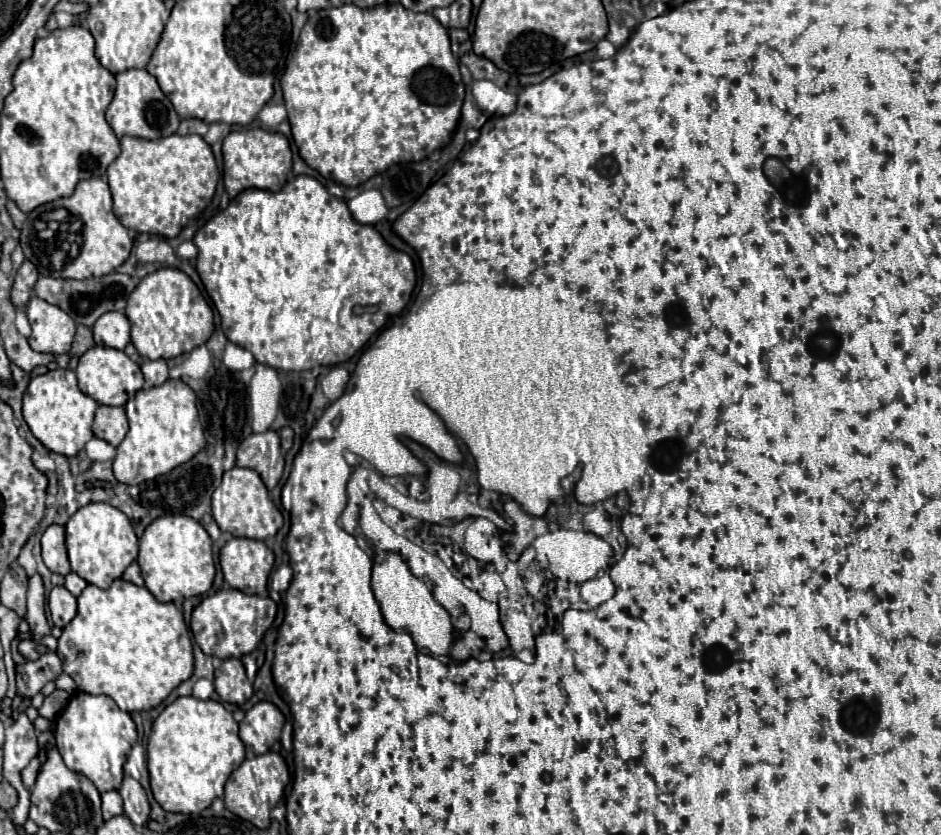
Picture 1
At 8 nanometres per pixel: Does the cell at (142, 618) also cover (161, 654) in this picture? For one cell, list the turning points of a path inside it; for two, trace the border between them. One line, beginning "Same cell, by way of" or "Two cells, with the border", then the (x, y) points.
Same cell, by way of (157, 642)

